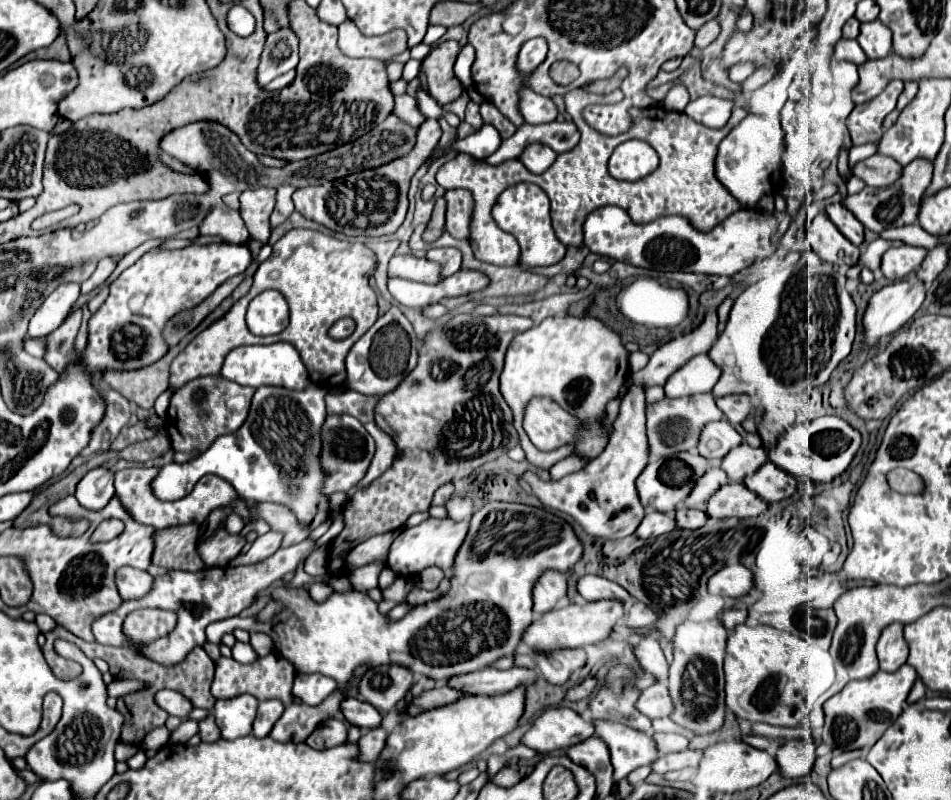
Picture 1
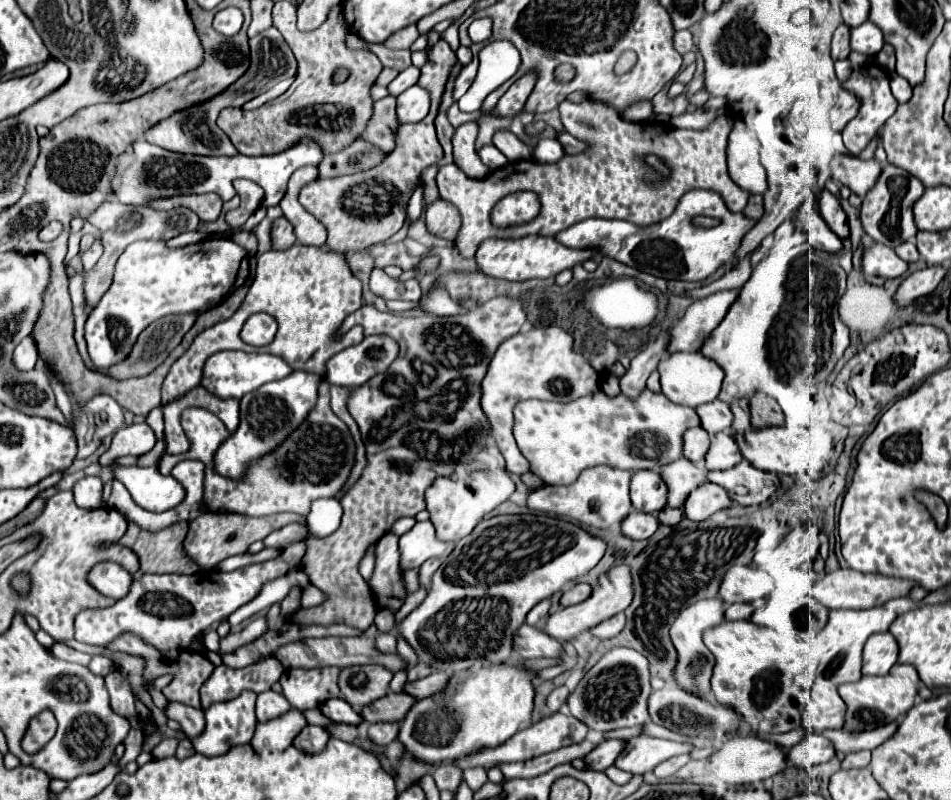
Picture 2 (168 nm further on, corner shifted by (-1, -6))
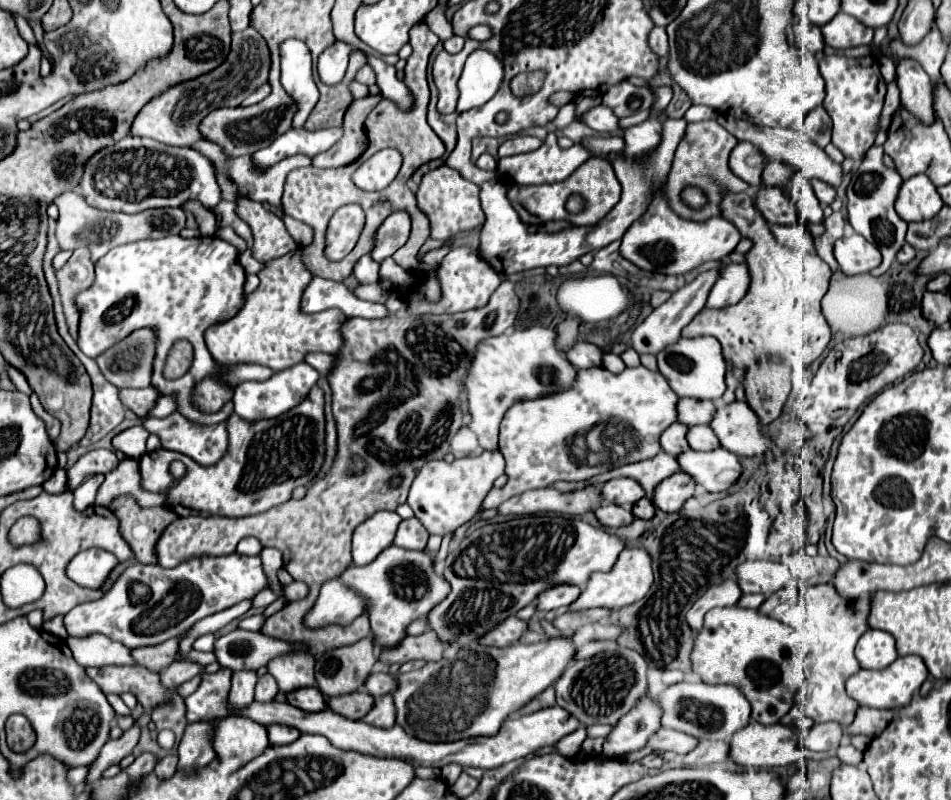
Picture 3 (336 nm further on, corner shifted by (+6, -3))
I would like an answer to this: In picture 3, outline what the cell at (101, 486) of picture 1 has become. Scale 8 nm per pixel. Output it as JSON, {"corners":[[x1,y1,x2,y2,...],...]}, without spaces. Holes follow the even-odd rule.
{"corners":[[54,470,54,474,42,484,42,488,50,494,68,492,68,474,66,474,66,470]]}

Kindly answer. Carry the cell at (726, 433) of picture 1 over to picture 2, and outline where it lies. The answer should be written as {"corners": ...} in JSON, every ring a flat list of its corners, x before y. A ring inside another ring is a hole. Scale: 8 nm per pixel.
{"corners":[[693,427,683,433,683,457,693,463,703,461,705,453,709,451,709,445,711,445,711,435,701,427]]}

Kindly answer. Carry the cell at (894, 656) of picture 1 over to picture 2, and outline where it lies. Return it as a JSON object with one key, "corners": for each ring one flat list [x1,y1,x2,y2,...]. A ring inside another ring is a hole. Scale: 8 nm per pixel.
{"corners":[[891,633,871,635,863,647,863,675,887,675,897,663,899,647]]}

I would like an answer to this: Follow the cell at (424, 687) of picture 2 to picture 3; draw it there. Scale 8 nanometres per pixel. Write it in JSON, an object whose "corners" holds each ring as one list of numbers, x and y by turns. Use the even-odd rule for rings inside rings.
{"corners":[[372,674,366,680,366,690,374,696,374,698,382,698,386,694,394,694,394,690,398,688,398,680,392,674]]}

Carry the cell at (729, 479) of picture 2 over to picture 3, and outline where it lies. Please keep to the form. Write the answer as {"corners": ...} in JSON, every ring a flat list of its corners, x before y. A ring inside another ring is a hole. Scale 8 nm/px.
{"corners":[[726,448,712,452,682,452,678,456,678,464,696,480,696,484,704,486,708,492,728,492,744,472,740,458]]}

